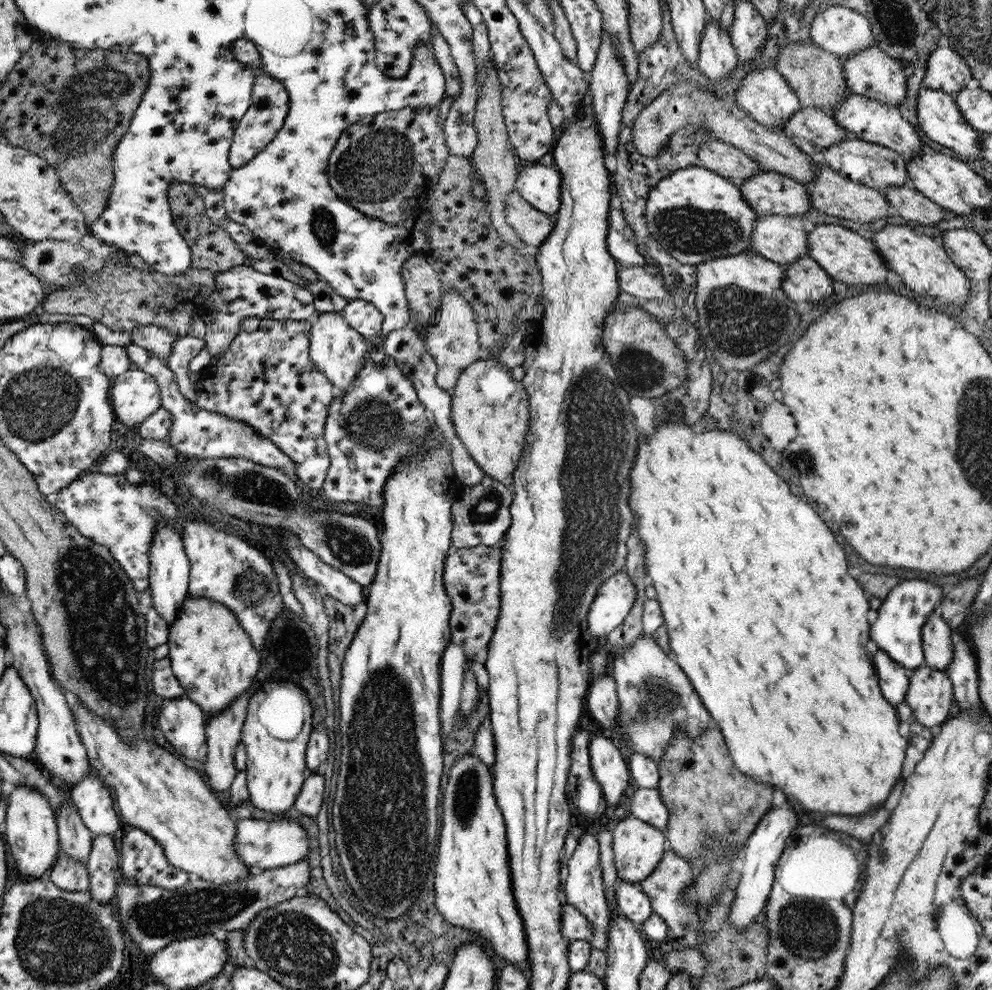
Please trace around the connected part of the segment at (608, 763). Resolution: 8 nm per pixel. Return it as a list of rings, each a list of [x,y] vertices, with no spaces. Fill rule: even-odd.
[[[601,729],[592,732],[590,738],[590,764],[608,806],[619,806],[630,786],[630,769],[618,744]]]

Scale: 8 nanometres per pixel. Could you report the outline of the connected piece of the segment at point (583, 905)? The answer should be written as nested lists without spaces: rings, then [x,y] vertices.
[[[584,832],[575,848],[574,853],[567,859],[568,878],[563,889],[566,892],[567,904],[576,908],[589,923],[593,936],[591,937],[591,947],[595,950],[606,951],[608,947],[609,929],[611,928],[611,911],[606,900],[606,892],[602,884],[602,869],[600,868],[600,858],[598,858],[598,843],[596,835]]]

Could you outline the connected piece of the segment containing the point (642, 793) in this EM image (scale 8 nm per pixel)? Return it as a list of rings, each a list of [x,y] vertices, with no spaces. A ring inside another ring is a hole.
[[[639,788],[632,794],[630,806],[633,816],[664,831],[668,824],[668,807],[657,788]]]

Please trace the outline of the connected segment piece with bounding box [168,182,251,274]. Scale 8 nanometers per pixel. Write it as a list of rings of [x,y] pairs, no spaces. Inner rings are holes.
[[[172,182],[171,188],[168,188],[168,196],[170,196],[170,211],[177,228],[180,229],[182,239],[186,240],[192,253],[192,266],[221,273],[236,266],[250,264],[250,257],[238,247],[238,243],[232,239],[224,229],[215,226],[206,214],[205,204],[200,195],[196,192],[196,185],[186,182]]]

